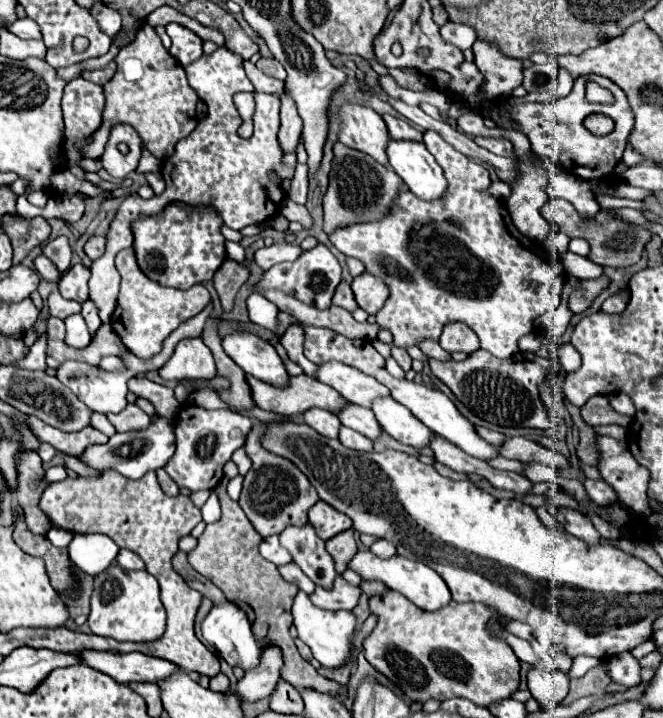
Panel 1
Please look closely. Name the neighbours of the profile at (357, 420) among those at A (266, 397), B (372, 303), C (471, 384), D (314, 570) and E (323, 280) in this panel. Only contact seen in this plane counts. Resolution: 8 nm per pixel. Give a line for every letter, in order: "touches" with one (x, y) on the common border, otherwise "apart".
A: touches (342, 407)
B: apart
C: apart
D: apart
E: apart

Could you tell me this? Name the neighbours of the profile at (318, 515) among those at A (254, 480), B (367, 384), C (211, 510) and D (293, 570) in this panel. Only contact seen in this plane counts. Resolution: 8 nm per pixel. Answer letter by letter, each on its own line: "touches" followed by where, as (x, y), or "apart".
A: touches (308, 511)
B: apart
C: apart
D: apart

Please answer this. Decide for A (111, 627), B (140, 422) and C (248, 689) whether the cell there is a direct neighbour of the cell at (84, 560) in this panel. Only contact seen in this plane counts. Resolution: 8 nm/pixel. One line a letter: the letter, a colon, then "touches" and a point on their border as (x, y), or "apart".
A: touches (104, 570)
B: apart
C: apart

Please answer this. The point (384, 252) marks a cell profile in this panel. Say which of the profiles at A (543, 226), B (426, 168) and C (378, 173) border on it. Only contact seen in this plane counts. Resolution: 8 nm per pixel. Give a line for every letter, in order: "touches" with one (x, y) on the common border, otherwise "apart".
A: touches (518, 228)
B: touches (443, 174)
C: touches (373, 219)

